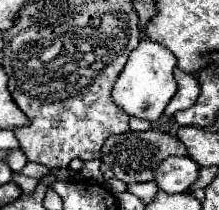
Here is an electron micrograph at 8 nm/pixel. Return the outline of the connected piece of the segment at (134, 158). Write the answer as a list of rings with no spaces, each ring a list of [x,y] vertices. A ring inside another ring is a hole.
[[[126,131],[124,135],[110,135],[102,147],[102,161],[108,163],[114,171],[114,177],[124,183],[140,183],[140,181],[152,181],[152,171],[164,161],[168,155],[188,155],[186,147],[178,141],[178,137],[172,137],[162,131],[146,131],[146,133],[134,133]]]

